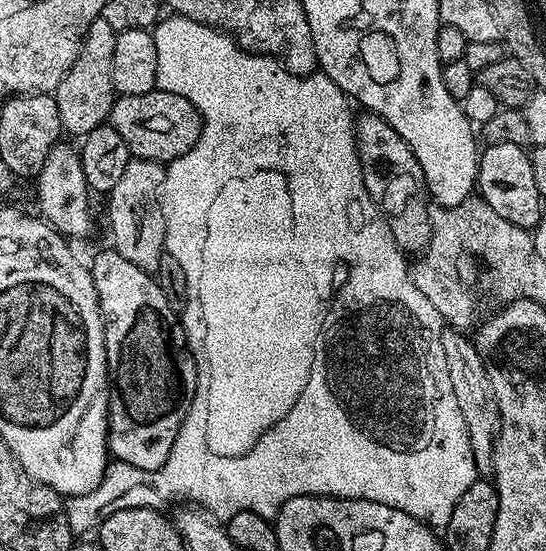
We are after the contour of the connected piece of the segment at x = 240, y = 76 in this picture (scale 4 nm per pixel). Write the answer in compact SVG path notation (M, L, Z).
M162 16L153 26L151 32L157 48L157 88L163 91L171 91L175 95L183 95L183 99L190 101L201 112L202 122L199 139L195 143L195 147L191 147L191 151L187 151L183 156L168 162L160 196L161 210L165 216L165 252L175 255L175 263L179 263L179 267L183 267L183 275L187 275L187 303L184 313L180 314L180 318L185 327L185 337L189 340L189 350L193 356L193 362L197 368L197 390L193 396L187 419L183 419L183 427L179 427L179 435L175 435L171 455L167 455L167 463L163 463L163 467L159 467L155 471L143 471L122 461L113 461L105 470L104 482L97 489L87 491L87 495L64 498L65 514L71 531L74 535L81 535L88 529L89 532L96 530L101 521L107 519L107 515L115 515L115 511L127 511L135 507L160 510L165 507L161 505L169 505L172 501L181 501L177 503L188 502L185 501L188 497L193 500L190 502L194 506L213 514L214 518L217 519L228 519L231 515L239 515L239 511L255 511L255 515L263 515L273 519L283 507L283 503L287 503L287 499L295 499L296 497L363 499L371 503L383 503L387 507L395 507L399 511L407 511L407 515L418 517L434 530L444 530L451 519L451 511L455 511L455 503L459 503L460 497L463 496L463 491L467 491L467 487L471 487L471 483L478 481L477 464L475 463L475 455L471 451L471 439L467 435L467 423L463 423L463 414L459 411L459 402L455 400L455 391L452 389L451 379L447 375L447 359L443 356L443 343L441 342L443 322L439 311L435 311L435 307L431 307L431 303L424 297L423 291L419 291L419 287L415 287L406 254L402 253L400 247L395 243L395 239L391 235L383 215L375 207L371 195L367 195L367 187L363 183L363 171L357 154L355 113L349 110L350 98L341 92L341 88L326 73L314 71L306 77L300 77L284 69L274 57L265 57L262 53L248 53L228 33L222 33L220 29L213 29L210 25L204 25L186 17Z

